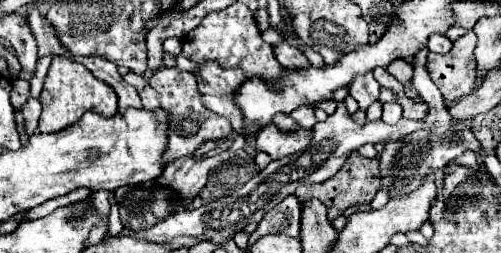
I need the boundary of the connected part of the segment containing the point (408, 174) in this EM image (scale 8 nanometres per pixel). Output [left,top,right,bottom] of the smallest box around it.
[378,48,482,198]

